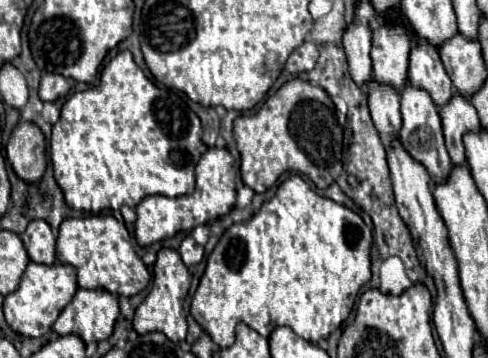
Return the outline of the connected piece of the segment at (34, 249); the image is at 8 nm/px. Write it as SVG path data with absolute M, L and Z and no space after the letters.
M30 221L30 225L22 233L22 241L26 243L26 251L34 263L52 265L56 261L56 237L46 221Z

